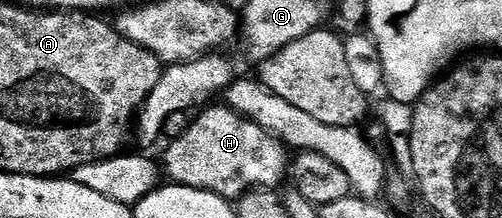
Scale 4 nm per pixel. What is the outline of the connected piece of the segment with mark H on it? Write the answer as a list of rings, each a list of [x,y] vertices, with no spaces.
[[[214,106],[199,110],[190,128],[165,144],[165,178],[167,175],[171,184],[180,187],[211,191],[227,201],[237,201],[255,188],[277,188],[277,183],[288,175],[286,144],[230,107]]]

